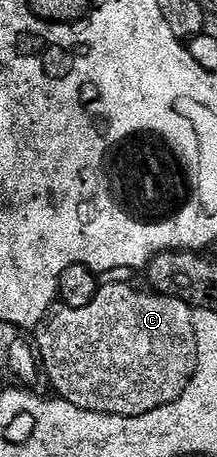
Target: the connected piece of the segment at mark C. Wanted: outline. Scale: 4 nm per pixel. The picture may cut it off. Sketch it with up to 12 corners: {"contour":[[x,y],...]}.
{"contour":[[131,284],[33,330],[58,399],[140,416],[181,398],[195,312]]}

